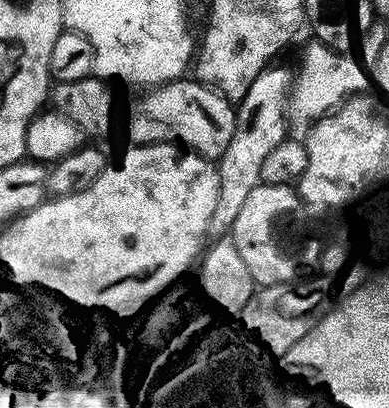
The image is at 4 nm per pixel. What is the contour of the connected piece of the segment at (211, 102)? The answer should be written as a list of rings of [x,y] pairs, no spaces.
[[[194,79],[168,81],[165,85],[148,88],[144,93],[147,94],[133,102],[127,113],[127,137],[132,146],[174,143],[200,157],[222,157],[235,130],[236,106],[226,97]]]

